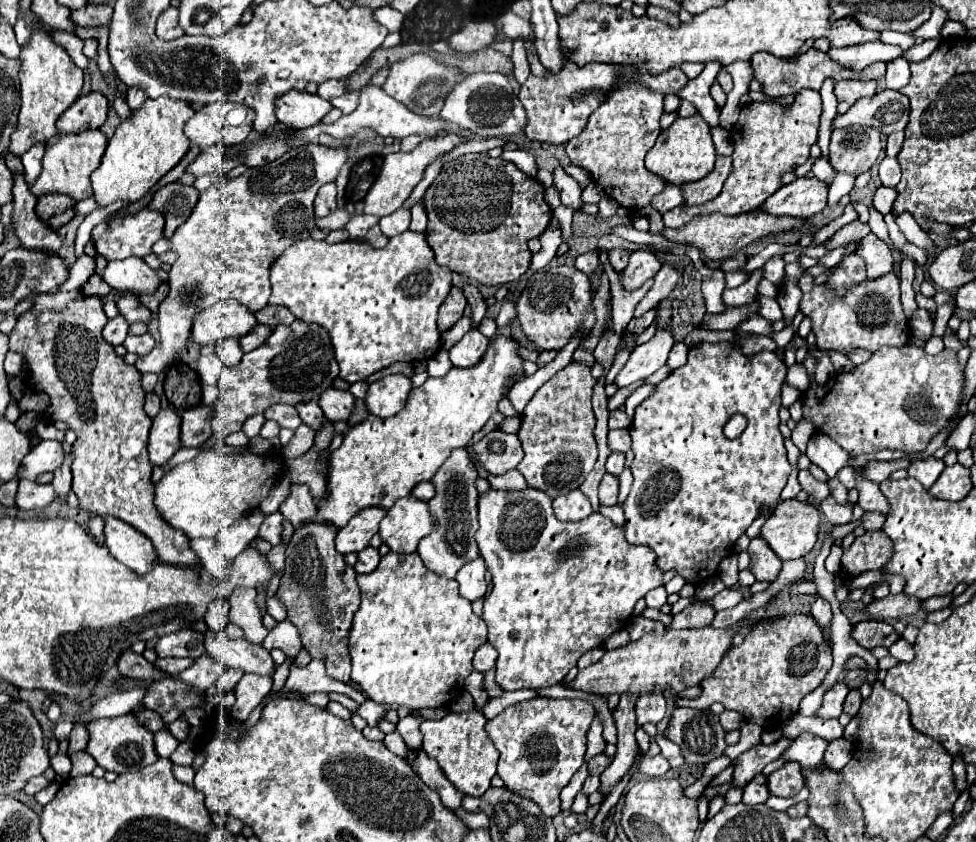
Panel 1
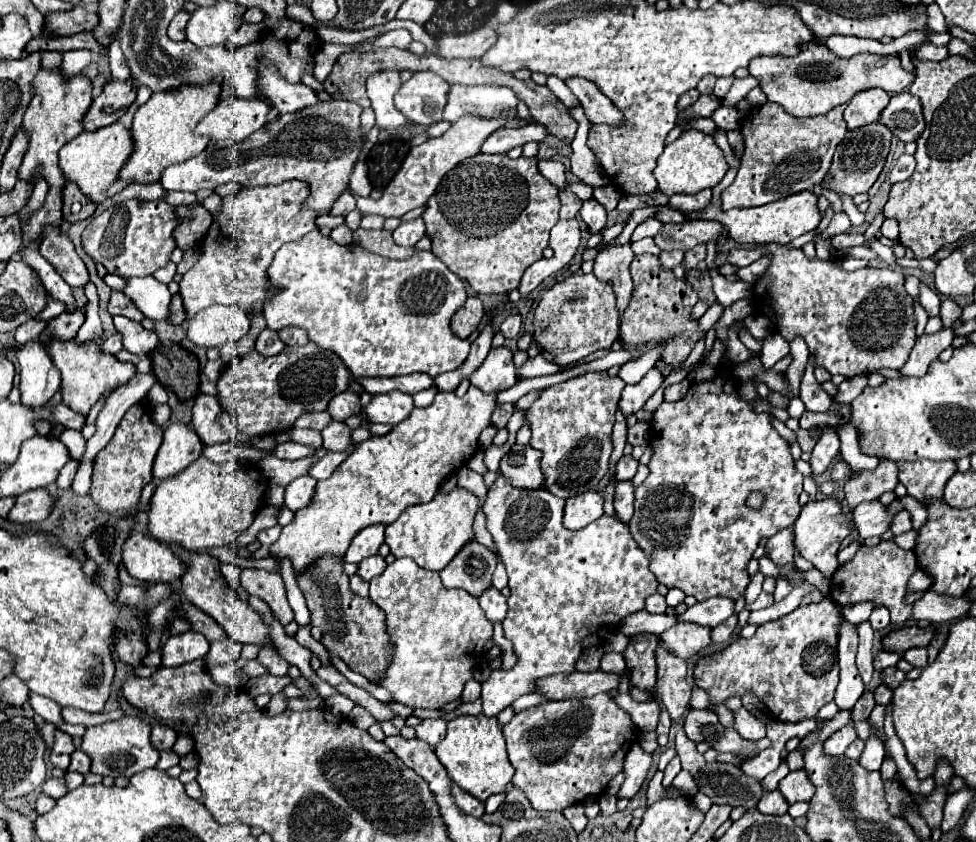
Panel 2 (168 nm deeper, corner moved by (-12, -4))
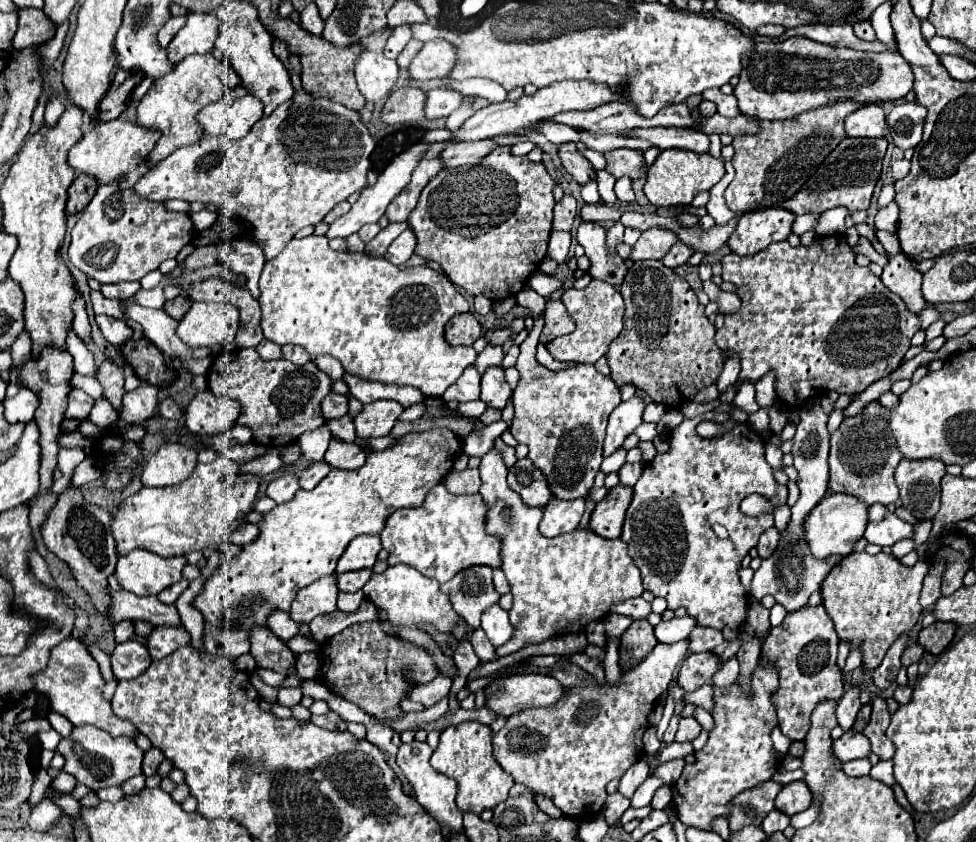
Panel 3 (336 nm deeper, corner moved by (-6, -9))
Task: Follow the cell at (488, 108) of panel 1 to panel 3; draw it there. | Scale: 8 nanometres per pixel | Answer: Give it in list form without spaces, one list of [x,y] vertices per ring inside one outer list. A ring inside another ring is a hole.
[[[435,88],[427,92],[427,106],[425,106],[425,116],[429,120],[439,120],[439,118],[449,118],[461,104],[465,102],[465,96],[457,90],[445,90],[445,88]]]

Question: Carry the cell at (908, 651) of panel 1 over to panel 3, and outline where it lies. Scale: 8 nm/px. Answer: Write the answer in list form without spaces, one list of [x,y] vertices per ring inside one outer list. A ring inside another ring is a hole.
[[[911,644],[911,646],[907,646],[905,652],[901,654],[901,664],[907,668],[907,666],[911,666],[913,662],[919,662],[921,656],[923,656],[923,652],[925,652],[925,650],[923,650],[919,644]]]

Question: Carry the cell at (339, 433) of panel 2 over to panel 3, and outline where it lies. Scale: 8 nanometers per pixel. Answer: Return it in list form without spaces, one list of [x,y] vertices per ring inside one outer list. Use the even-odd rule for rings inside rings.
[[[331,438],[329,448],[325,452],[325,462],[333,468],[355,470],[365,462],[365,450],[355,442],[343,442],[339,438]]]

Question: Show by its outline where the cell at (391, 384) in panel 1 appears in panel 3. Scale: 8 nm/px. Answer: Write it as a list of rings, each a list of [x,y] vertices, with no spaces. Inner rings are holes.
[[[377,400],[363,406],[361,414],[355,418],[357,438],[387,436],[401,412],[403,412],[403,406],[395,400]]]

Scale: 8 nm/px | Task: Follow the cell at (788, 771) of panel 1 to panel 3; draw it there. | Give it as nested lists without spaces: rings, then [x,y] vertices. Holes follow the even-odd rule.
[[[797,780],[797,782],[785,784],[781,788],[781,792],[775,798],[775,808],[787,816],[793,816],[797,812],[807,810],[811,806],[811,800],[813,800],[813,796],[811,796],[807,784],[803,780]]]

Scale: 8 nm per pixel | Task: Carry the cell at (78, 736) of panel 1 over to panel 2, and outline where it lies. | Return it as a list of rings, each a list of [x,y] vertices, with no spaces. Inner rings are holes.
[[[75,751],[71,755],[71,763],[67,767],[67,771],[77,771],[81,775],[89,773],[89,767],[91,767],[91,759],[87,755],[83,755],[83,751]]]

